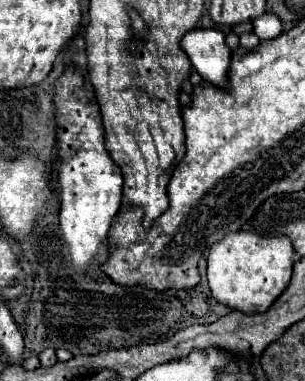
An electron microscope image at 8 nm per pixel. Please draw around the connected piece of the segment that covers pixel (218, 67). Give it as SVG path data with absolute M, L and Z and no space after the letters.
M193 29L193 33L185 33L185 41L181 41L181 49L185 49L185 53L189 53L193 67L199 71L199 75L203 75L205 81L211 81L213 85L227 83L231 49L225 45L225 35L221 31L217 31L217 29Z

